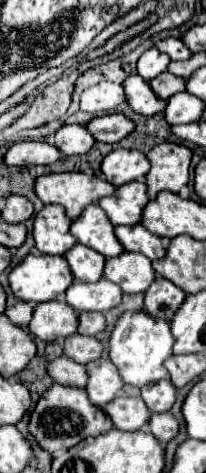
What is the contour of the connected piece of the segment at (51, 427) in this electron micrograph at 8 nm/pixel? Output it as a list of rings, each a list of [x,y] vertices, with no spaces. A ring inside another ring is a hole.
[[[54,384],[54,388],[50,388],[50,392],[46,392],[42,400],[38,400],[28,426],[38,446],[48,450],[50,454],[58,450],[68,450],[90,436],[94,438],[94,436],[106,434],[110,428],[114,428],[114,424],[110,422],[110,416],[88,400],[88,392],[84,388],[66,388],[60,384]]]

